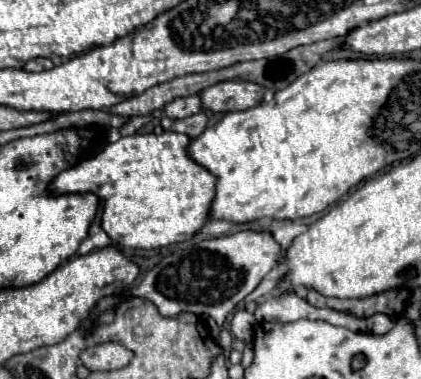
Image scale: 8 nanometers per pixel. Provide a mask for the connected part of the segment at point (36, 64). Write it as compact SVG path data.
M30 59L30 61L24 65L26 71L44 71L44 69L52 69L52 67L54 67L52 59Z

